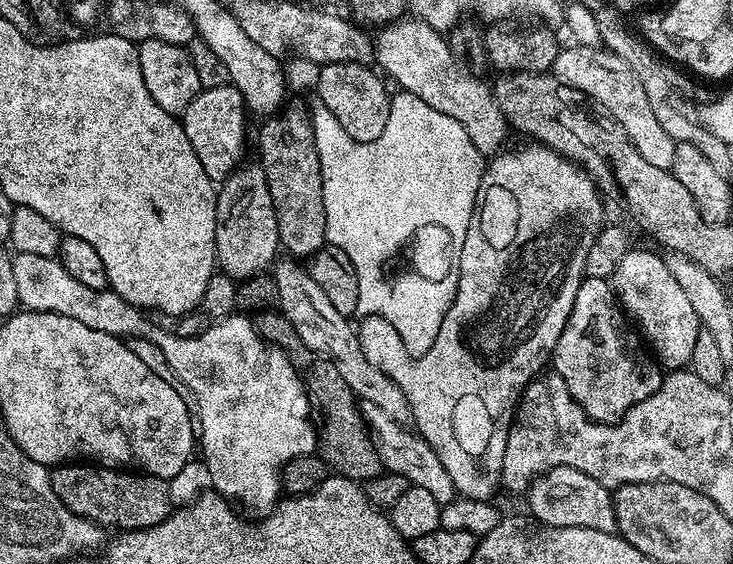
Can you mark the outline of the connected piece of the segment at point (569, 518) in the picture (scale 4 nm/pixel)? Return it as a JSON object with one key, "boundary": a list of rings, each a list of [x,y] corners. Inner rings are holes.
{"boundary":[[[554,467],[529,484],[526,499],[529,513],[537,523],[555,528],[590,528],[602,532],[616,532],[616,511],[613,510],[611,489],[602,486],[588,474],[573,467]]]}

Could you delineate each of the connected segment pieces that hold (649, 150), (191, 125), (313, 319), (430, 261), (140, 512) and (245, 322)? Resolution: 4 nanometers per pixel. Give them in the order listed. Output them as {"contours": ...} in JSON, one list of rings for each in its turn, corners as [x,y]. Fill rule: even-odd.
{"contours":[[[[579,46],[561,47],[560,52],[554,59],[551,66],[551,75],[556,77],[558,82],[568,84],[578,94],[589,92],[607,115],[634,142],[638,154],[646,158],[646,162],[651,162],[654,166],[662,166],[671,169],[674,162],[674,150],[677,141],[662,130],[662,125],[658,123],[658,118],[654,118],[654,110],[646,98],[644,83],[640,81],[640,76],[618,54],[608,51],[607,48],[599,46],[597,48],[586,48]]],[[[230,82],[226,86],[214,86],[201,90],[186,106],[182,123],[202,170],[213,182],[223,182],[240,167],[244,156],[244,139],[248,136],[248,120],[244,107],[244,95]],[[245,116],[245,117],[244,117]],[[244,156],[244,157],[243,157]]],[[[292,258],[277,259],[274,264],[274,279],[280,299],[278,308],[292,324],[292,331],[298,334],[298,338],[310,350],[338,366],[338,374],[342,374],[342,382],[350,386],[353,397],[363,402],[374,402],[379,409],[383,409],[400,424],[407,425],[413,415],[408,409],[406,394],[402,394],[402,390],[398,390],[395,382],[386,374],[382,374],[378,366],[370,366],[366,354],[362,354],[360,337],[354,324],[351,324],[353,321],[338,313],[309,271],[305,267],[299,268],[296,264],[299,263]]],[[[397,91],[392,96],[386,130],[369,144],[356,143],[338,126],[338,118],[324,104],[313,104],[310,119],[322,166],[327,243],[344,252],[353,264],[358,280],[357,313],[361,317],[386,318],[398,330],[402,346],[406,346],[411,356],[426,354],[434,346],[434,338],[438,338],[446,310],[456,300],[462,242],[466,242],[466,230],[470,230],[470,218],[486,167],[485,157],[458,121],[406,91]],[[324,136],[332,136],[332,144],[324,145]]],[[[69,462],[51,469],[54,494],[62,498],[62,506],[101,526],[117,524],[120,530],[158,526],[174,510],[167,480],[146,476],[135,470],[97,466],[91,462]]],[[[15,253],[12,256],[14,266],[14,282],[18,286],[18,298],[21,305],[30,312],[53,312],[66,318],[78,318],[78,322],[86,322],[90,330],[102,330],[111,336],[121,338],[147,338],[153,340],[166,354],[166,362],[170,362],[170,370],[174,370],[177,381],[192,393],[198,406],[198,448],[202,453],[205,466],[210,470],[212,488],[219,492],[225,500],[237,505],[245,504],[256,514],[267,514],[276,507],[282,496],[280,487],[280,470],[286,462],[296,456],[311,456],[318,448],[318,428],[308,415],[314,412],[314,405],[308,395],[303,380],[294,370],[290,358],[276,347],[269,344],[256,331],[253,321],[244,314],[233,314],[224,320],[217,320],[208,325],[199,334],[178,336],[175,331],[159,332],[152,328],[145,313],[111,290],[95,292],[90,286],[82,286],[71,274],[60,265],[56,256],[42,254]]]]}

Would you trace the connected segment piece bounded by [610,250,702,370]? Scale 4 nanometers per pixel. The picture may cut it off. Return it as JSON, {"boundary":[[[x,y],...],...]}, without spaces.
{"boundary":[[[630,250],[613,270],[610,283],[616,299],[642,333],[651,355],[668,370],[680,370],[691,365],[694,342],[698,342],[698,334],[702,330],[701,322],[690,306],[685,291],[667,269],[665,257],[660,254],[655,256],[652,252]]]}

